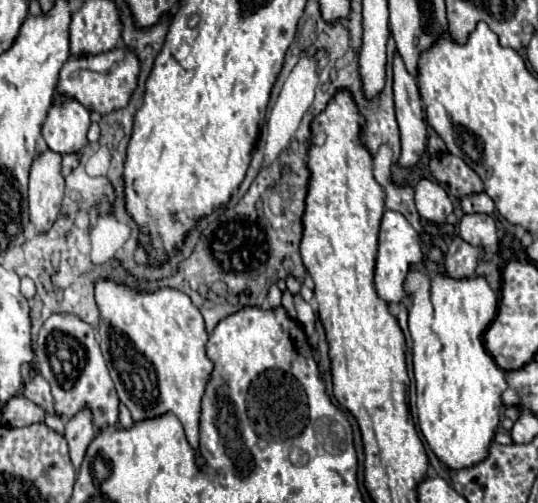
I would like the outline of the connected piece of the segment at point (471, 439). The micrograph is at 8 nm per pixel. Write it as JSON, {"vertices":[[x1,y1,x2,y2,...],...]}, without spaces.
{"vertices":[[432,249,426,263,410,269,406,277,406,291,410,295,410,335,414,341,414,375,416,375,416,405,418,405,418,425,430,445,432,453,450,469,466,469,482,463,488,457,488,443,494,443,494,435,500,425,500,395,504,393,506,379,504,371,496,365,494,357,484,345,484,333,496,317,498,297,490,289,484,277,470,279,446,279,442,277,442,253]]}

